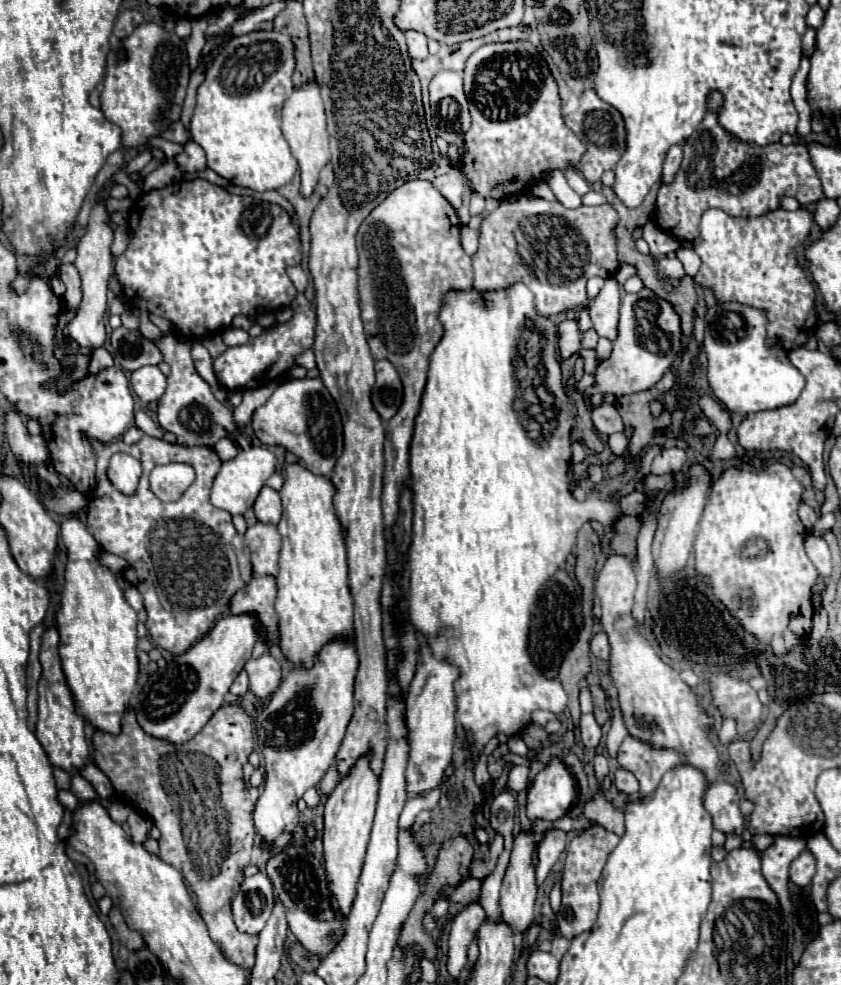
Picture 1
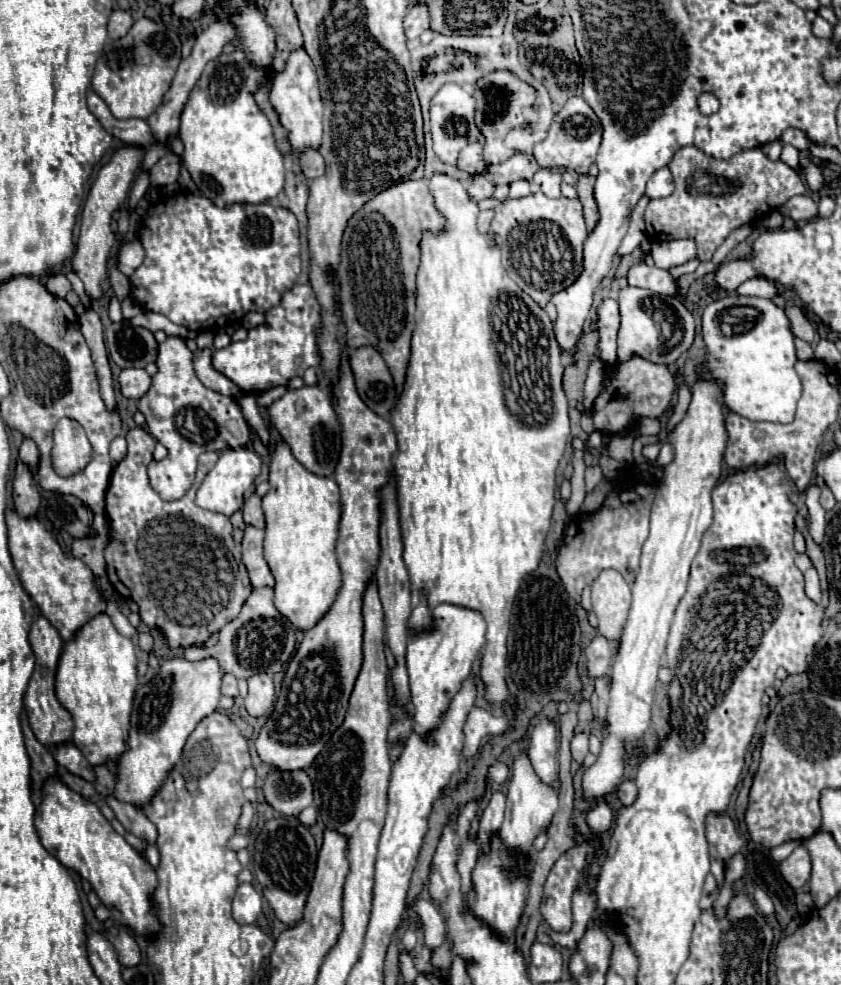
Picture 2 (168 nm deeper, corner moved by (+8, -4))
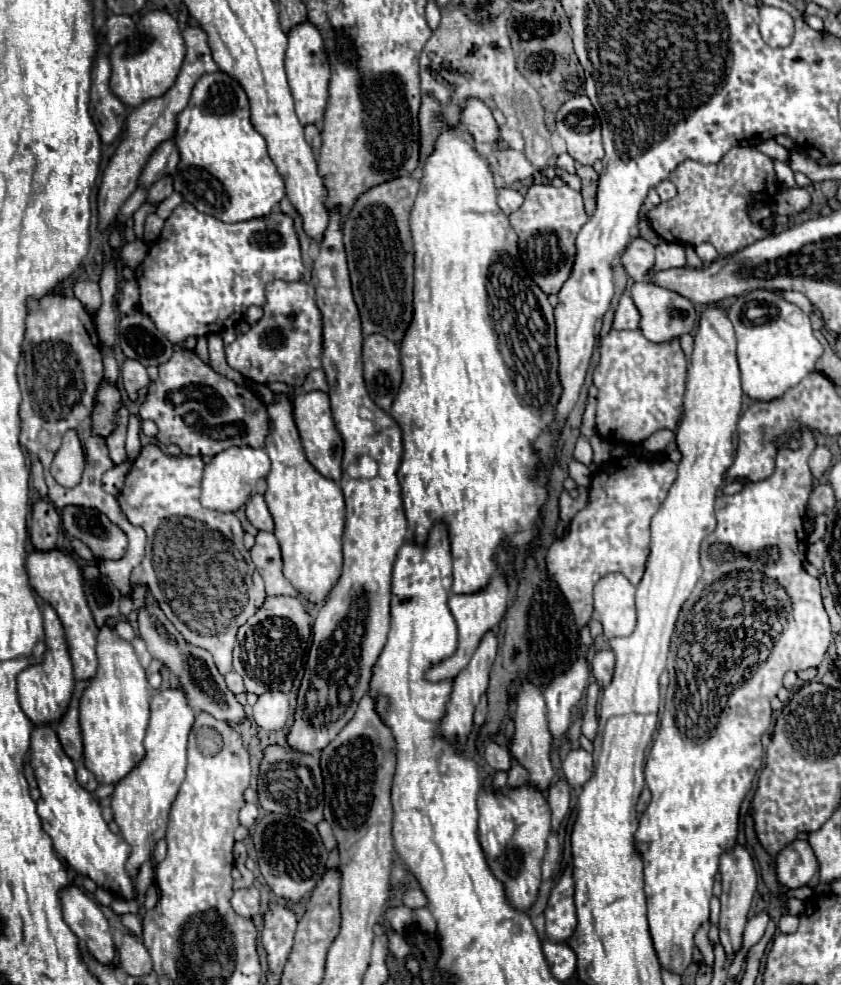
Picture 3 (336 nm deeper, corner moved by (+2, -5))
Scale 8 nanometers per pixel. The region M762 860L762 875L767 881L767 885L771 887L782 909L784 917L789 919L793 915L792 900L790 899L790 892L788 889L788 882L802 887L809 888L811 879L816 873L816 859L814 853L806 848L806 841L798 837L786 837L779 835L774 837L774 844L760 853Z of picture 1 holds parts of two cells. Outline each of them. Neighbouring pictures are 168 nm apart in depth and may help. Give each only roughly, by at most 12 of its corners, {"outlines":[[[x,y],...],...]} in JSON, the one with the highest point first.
{"outlines":[[[779,835],[760,853],[762,875],[784,917],[793,915],[788,889],[791,863],[806,848]],[[808,848],[791,863],[789,881],[809,888],[816,859]]]}

